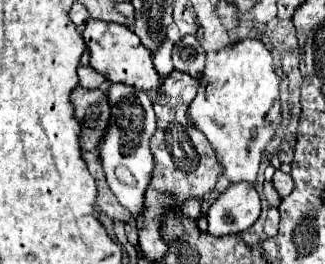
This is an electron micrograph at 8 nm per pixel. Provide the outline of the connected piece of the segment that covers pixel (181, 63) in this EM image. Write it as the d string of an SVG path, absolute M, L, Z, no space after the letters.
M194 35L182 37L172 49L174 69L188 73L190 77L196 77L196 79L200 79L202 75L204 59L206 59L206 53Z

